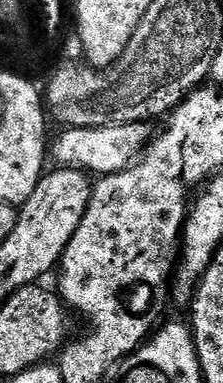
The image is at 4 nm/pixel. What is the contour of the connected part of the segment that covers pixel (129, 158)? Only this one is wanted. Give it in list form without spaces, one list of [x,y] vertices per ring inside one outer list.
[[[129,122],[119,126],[101,126],[100,128],[80,128],[71,126],[61,131],[58,139],[53,139],[48,154],[54,158],[59,167],[72,170],[84,170],[94,176],[105,176],[115,174],[121,170],[128,169],[138,161],[143,150],[146,149],[151,137],[146,122]]]

